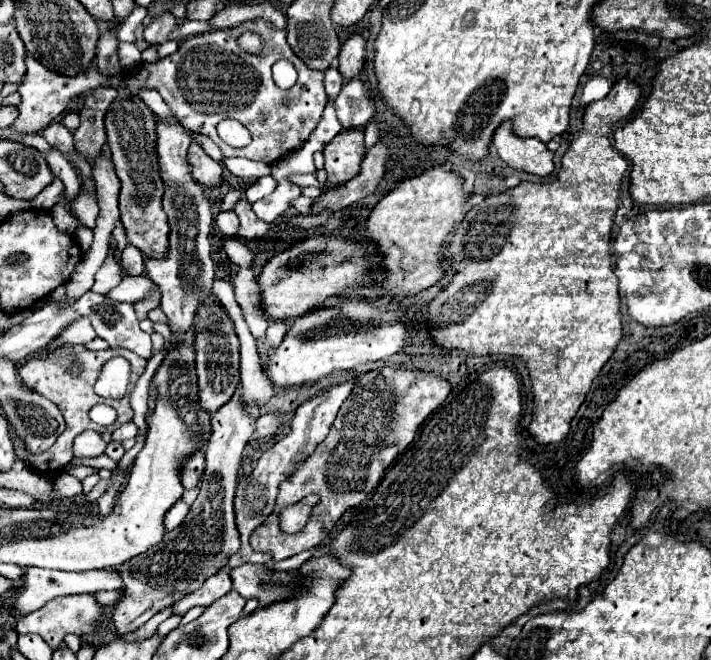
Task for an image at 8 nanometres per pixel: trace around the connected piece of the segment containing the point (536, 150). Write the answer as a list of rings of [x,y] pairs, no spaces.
[[[503,122],[493,136],[493,146],[501,160],[527,174],[535,176],[551,176],[555,170],[553,164],[553,152],[543,144],[541,140],[535,138],[519,138],[511,132],[511,124]]]

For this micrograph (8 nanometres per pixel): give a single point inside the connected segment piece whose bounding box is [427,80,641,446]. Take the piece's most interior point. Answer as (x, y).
(533, 279)

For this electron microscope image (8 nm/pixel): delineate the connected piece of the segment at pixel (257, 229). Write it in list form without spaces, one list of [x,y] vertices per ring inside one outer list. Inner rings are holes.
[[[247,200],[237,202],[235,214],[237,214],[239,220],[241,220],[237,238],[243,238],[243,240],[261,240],[261,238],[267,238],[267,234],[269,234],[269,230],[271,230],[271,224],[261,222],[261,220],[255,216],[255,212],[251,210],[251,204],[249,204]]]

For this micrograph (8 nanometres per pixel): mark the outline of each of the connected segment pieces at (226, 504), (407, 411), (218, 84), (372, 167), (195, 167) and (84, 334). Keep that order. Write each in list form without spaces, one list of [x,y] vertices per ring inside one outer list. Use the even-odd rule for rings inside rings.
[[[237,388],[235,396],[225,406],[221,406],[211,418],[213,434],[209,438],[207,452],[205,452],[207,468],[201,480],[199,496],[191,504],[189,516],[185,518],[185,522],[173,532],[167,532],[157,546],[117,566],[117,572],[121,572],[121,578],[123,578],[123,588],[121,588],[119,602],[113,606],[111,622],[115,624],[121,636],[145,624],[149,618],[139,618],[139,616],[147,612],[155,602],[159,612],[161,608],[171,606],[183,596],[187,596],[189,592],[195,592],[197,588],[201,588],[201,584],[209,576],[217,574],[229,562],[229,556],[239,550],[241,542],[237,536],[233,500],[235,500],[237,482],[239,482],[243,450],[253,436],[253,418],[247,416],[241,402],[243,402],[241,388]]]
[[[379,368],[361,376],[351,396],[343,402],[325,442],[321,442],[313,456],[299,464],[295,474],[281,484],[277,508],[295,504],[309,494],[319,496],[319,504],[313,508],[309,524],[297,534],[285,534],[279,530],[277,512],[273,512],[253,530],[251,546],[255,550],[271,552],[275,562],[317,548],[329,536],[341,514],[373,492],[397,454],[413,442],[423,420],[445,402],[449,392],[449,382],[421,370]]]
[[[251,20],[235,28],[209,30],[193,38],[185,38],[175,54],[159,62],[145,64],[131,76],[125,74],[123,78],[123,74],[117,74],[111,80],[111,84],[119,92],[127,92],[125,90],[127,82],[131,94],[139,94],[141,90],[147,88],[159,90],[165,104],[171,108],[177,120],[187,130],[205,134],[211,140],[215,140],[215,144],[223,150],[225,156],[243,156],[265,164],[273,164],[291,150],[299,148],[317,128],[319,118],[327,104],[327,94],[323,88],[323,72],[307,68],[289,48],[285,40],[285,30],[279,30],[265,20]],[[243,32],[257,32],[261,36],[263,48],[257,56],[239,48],[237,36],[241,36]],[[281,58],[291,60],[295,64],[295,70],[299,72],[297,84],[289,90],[277,88],[271,78],[271,66]],[[225,118],[239,120],[251,132],[253,140],[249,146],[233,148],[227,146],[223,140],[219,140],[217,124]]]
[[[377,142],[363,158],[361,172],[353,180],[337,186],[337,188],[329,188],[325,194],[315,198],[313,206],[311,206],[311,214],[321,214],[325,210],[337,212],[337,210],[351,206],[353,202],[367,198],[369,194],[373,194],[379,180],[383,178],[385,154],[387,154],[387,144]]]
[[[199,144],[189,146],[187,162],[191,166],[193,180],[197,180],[199,184],[213,188],[223,182],[223,166],[219,162],[215,162],[211,156],[207,156],[205,150],[199,148]]]
[[[87,318],[75,320],[73,324],[69,324],[69,328],[65,328],[65,332],[61,332],[61,336],[57,336],[57,340],[53,340],[53,344],[49,344],[49,348],[45,352],[39,352],[39,356],[45,356],[49,352],[55,352],[57,348],[65,346],[65,344],[87,344],[95,338],[95,330]]]

